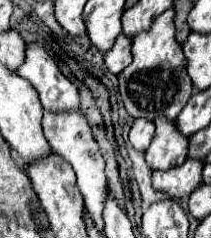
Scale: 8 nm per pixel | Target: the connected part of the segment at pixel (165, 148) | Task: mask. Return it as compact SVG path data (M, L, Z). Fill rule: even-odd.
M165 116L157 118L155 126L157 130L151 146L145 150L147 162L153 166L153 170L169 170L183 164L189 152L189 138L183 136L175 122Z

